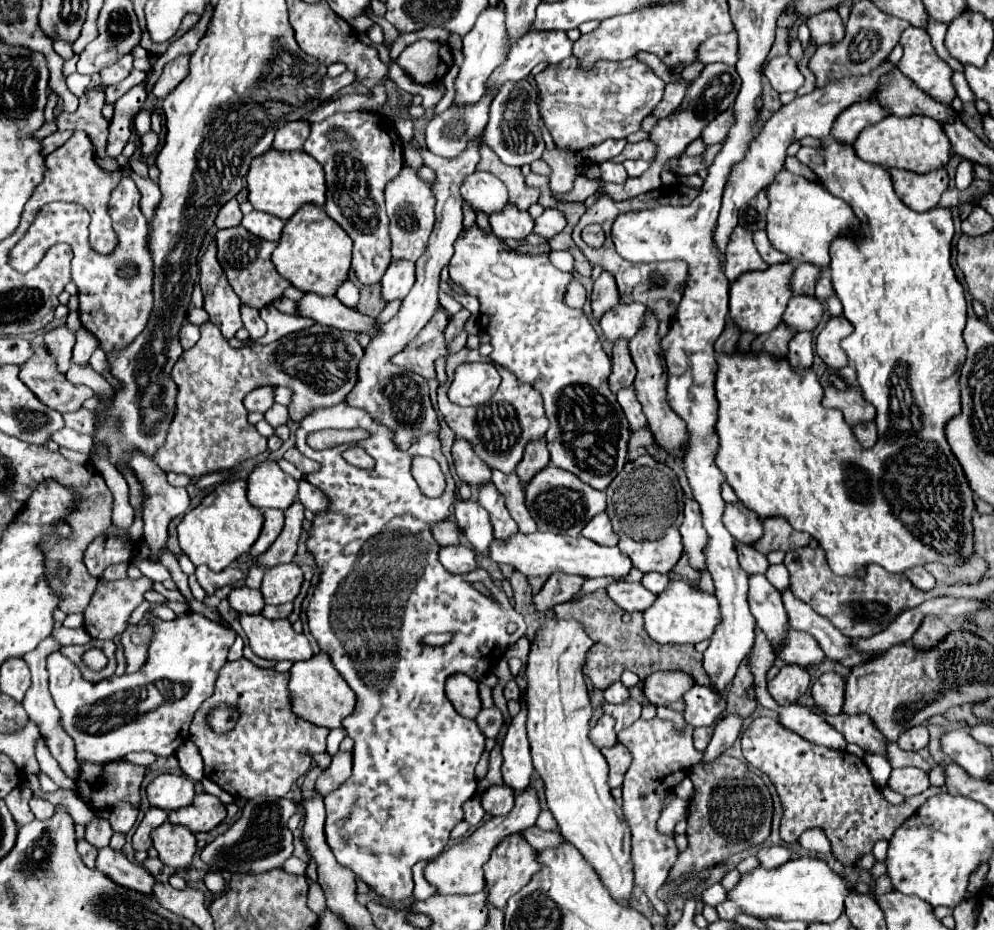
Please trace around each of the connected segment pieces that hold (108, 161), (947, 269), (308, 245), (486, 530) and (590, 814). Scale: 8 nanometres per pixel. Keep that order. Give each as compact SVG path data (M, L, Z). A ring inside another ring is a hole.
M88 89L80 97L80 107L76 113L60 113L58 115L58 131L76 131L84 129L94 143L94 157L102 171L114 173L122 171L116 159L106 155L106 139L108 139L108 121L102 117L104 93L102 89Z
M828 141L818 149L800 147L796 157L812 169L832 195L844 199L860 221L858 231L838 235L832 241L830 273L834 291L844 305L844 317L854 325L854 333L842 341L842 347L854 361L866 401L878 411L880 439L872 449L862 449L850 425L844 421L844 415L838 409L822 407L824 393L812 367L792 369L788 359L774 361L774 357L766 357L766 353L742 353L734 349L734 353L716 355L716 399L720 407L714 427L718 435L714 461L746 507L756 511L762 519L782 515L796 531L810 533L826 551L828 565L836 575L864 575L862 571L870 563L890 573L904 573L910 567L930 561L954 565L958 557L942 557L942 553L934 553L930 545L922 545L922 539L898 519L882 493L882 475L888 461L908 443L928 441L932 443L932 453L942 453L942 471L946 477L952 477L952 485L956 487L954 497L962 501L962 509L958 509L958 513L962 513L962 533L970 537L974 513L972 491L944 437L946 421L960 411L960 359L962 363L966 359L966 345L962 339L966 299L950 265L950 243L954 237L952 213L948 207L926 213L908 209L892 189L890 171L862 161L852 145Z
M304 205L286 221L280 243L272 253L272 263L296 289L304 289L304 293L336 295L338 287L348 279L350 255L352 241L346 237L346 231L334 223L324 209Z
M468 499L456 501L456 521L458 527L464 531L464 535L468 537L468 541L474 545L474 549L478 549L482 555L488 555L488 545L494 539L492 535L492 525L490 525L490 515L486 513L486 509L482 509L476 501Z
M550 617L542 621L542 627L536 631L536 637L530 647L530 655L526 661L526 707L528 707L528 741L532 749L534 769L540 773L546 785L546 801L548 807L558 821L560 833L568 843L572 843L582 857L594 867L596 875L610 891L616 901L628 903L632 897L632 873L634 865L630 861L630 827L624 819L622 809L616 805L608 787L608 765L596 745L590 741L590 719L592 719L592 703L588 695L588 687L582 675L582 667L586 655L592 647L590 637L584 631L584 625L576 619L558 619Z

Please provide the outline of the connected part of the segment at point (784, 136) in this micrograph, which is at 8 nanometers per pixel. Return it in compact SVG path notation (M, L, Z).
M888 59L880 65L880 69L876 69L874 73L862 75L862 79L870 79L870 81L858 81L860 77L842 77L838 81L832 81L830 85L824 85L822 89L814 89L808 95L796 97L792 103L782 105L762 127L762 131L756 135L756 139L750 143L750 149L746 153L746 157L734 165L728 185L724 189L724 199L722 199L722 209L716 221L716 229L714 229L714 245L718 249L718 253L724 259L726 253L726 245L730 241L730 233L734 231L734 227L738 225L738 209L750 201L752 197L756 197L756 193L760 189L766 189L772 181L774 175L784 167L784 159L786 159L786 149L790 143L810 135L816 139L828 139L830 137L830 127L834 123L834 119L848 109L850 105L858 103L858 101L866 101L872 99L876 95L876 91L880 89L880 79L890 75L896 69L894 63L890 63Z

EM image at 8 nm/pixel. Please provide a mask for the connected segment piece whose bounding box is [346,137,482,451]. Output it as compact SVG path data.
M482 137L474 139L466 147L466 151L456 159L444 159L444 157L434 155L428 149L421 147L415 138L411 139L410 142L422 155L424 165L428 165L436 171L436 183L434 183L436 225L434 225L434 231L428 239L426 253L416 261L416 283L414 283L412 291L402 301L400 311L388 323L384 323L378 329L378 333L374 333L374 337L370 339L370 345L364 349L364 357L358 365L358 381L346 397L348 405L366 409L370 415L374 415L386 427L394 429L396 431L394 443L402 451L406 451L410 447L410 443L414 441L416 435L422 435L422 433L428 433L428 431L438 433L438 417L436 417L436 411L432 409L432 403L430 403L430 397L428 397L426 379L416 375L416 373L410 373L410 371L406 371L398 365L392 365L390 359L396 353L400 353L422 331L422 327L430 321L432 313L438 309L440 271L442 271L444 265L448 265L448 261L454 253L454 241L462 231L462 197L460 197L458 189L460 189L464 177L474 173L474 169L476 169L476 163L480 159L478 149L482 145Z

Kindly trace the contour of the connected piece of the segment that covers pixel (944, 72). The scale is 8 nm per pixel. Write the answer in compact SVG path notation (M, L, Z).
M908 27L902 33L900 43L904 45L904 55L898 63L898 69L906 77L910 77L922 91L950 105L950 101L956 97L950 81L952 69L936 55L926 29Z

